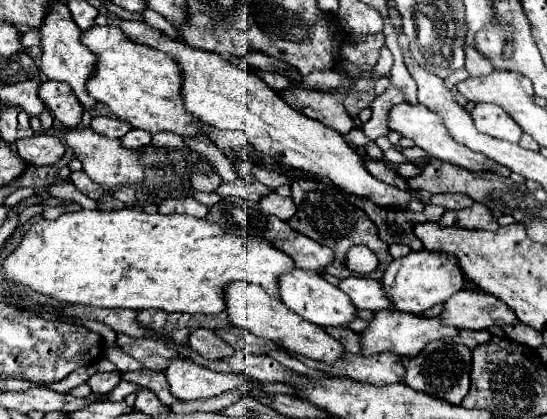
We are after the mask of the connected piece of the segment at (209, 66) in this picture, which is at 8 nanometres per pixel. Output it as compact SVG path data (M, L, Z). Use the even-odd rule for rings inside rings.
M122 21L120 29L132 41L164 51L178 61L184 77L182 83L184 107L204 123L216 129L242 131L256 151L270 155L282 165L330 177L334 185L338 185L346 193L370 199L378 207L396 207L396 209L400 207L410 211L422 211L428 205L430 201L428 193L420 193L416 199L416 195L412 195L410 191L402 191L372 177L364 167L364 159L348 145L344 135L326 127L320 121L314 121L306 115L298 115L298 111L294 111L284 99L280 99L280 95L274 89L270 89L252 71L226 61L218 53L192 49L180 41L172 41L162 31L150 27L144 21Z

